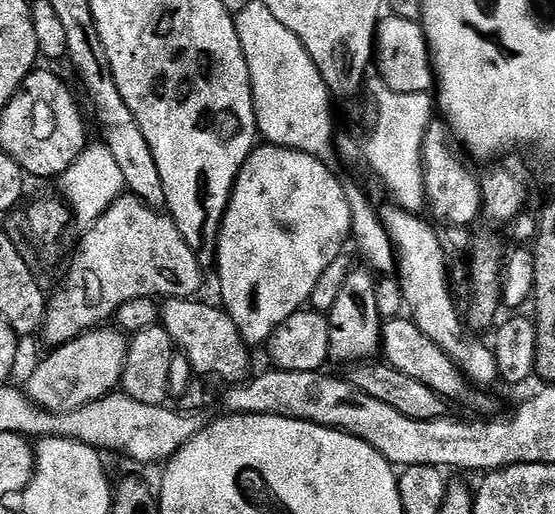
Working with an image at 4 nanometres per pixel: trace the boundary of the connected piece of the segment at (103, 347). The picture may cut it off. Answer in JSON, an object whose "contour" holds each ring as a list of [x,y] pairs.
{"contour":[[[106,330],[88,331],[62,347],[53,348],[51,355],[36,364],[34,372],[27,377],[24,384],[27,398],[45,411],[64,415],[111,394],[122,382],[128,339],[121,330]]]}

